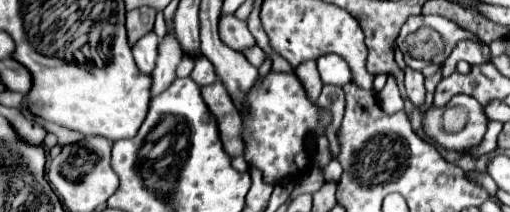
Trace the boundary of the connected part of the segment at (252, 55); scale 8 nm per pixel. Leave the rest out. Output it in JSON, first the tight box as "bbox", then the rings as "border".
{"bbox":[245,47,267,67],"border":[[[251,47],[251,49],[247,49],[247,51],[245,51],[245,57],[247,57],[249,63],[255,65],[255,67],[261,67],[263,61],[267,59],[267,55],[265,55],[259,47]]]}

